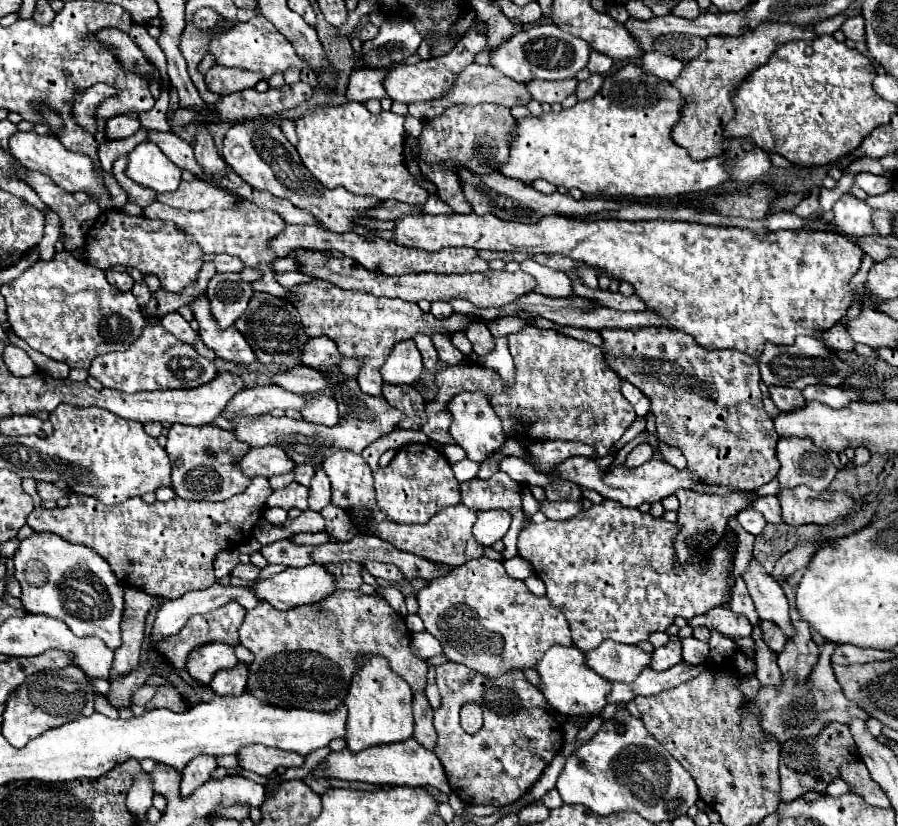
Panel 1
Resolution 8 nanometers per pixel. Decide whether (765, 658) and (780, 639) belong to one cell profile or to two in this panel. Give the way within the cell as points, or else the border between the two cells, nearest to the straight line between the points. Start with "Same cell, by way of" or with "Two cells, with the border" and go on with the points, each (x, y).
Two cells, with the border (759, 625), (761, 630), (761, 637), (763, 638), (764, 644), (766, 644), (766, 646), (768, 646), (770, 650), (773, 650), (777, 655)

